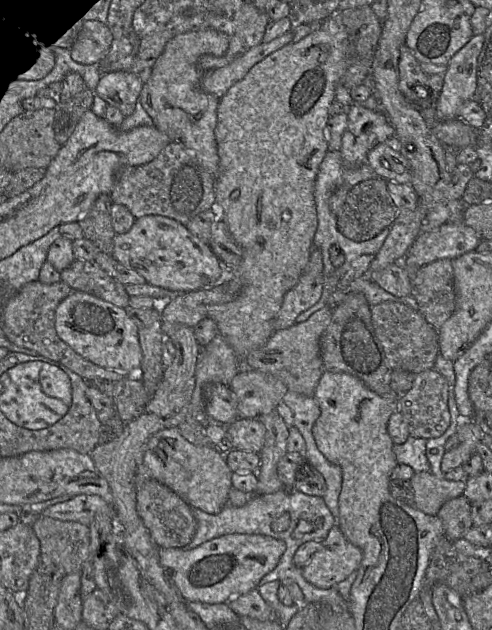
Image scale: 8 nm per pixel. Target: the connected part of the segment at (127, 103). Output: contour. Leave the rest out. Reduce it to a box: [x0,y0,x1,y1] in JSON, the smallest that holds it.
[94,71,142,116]

